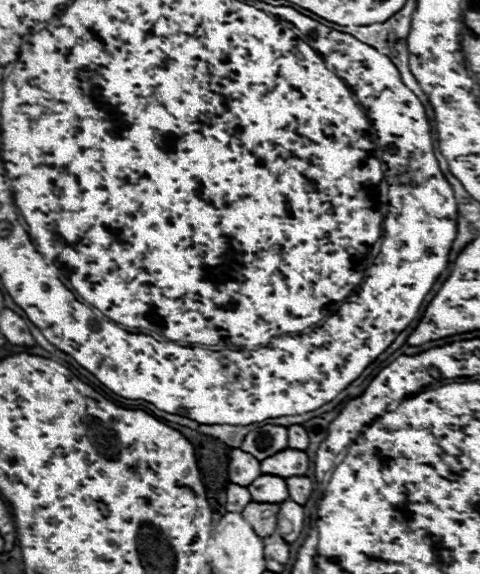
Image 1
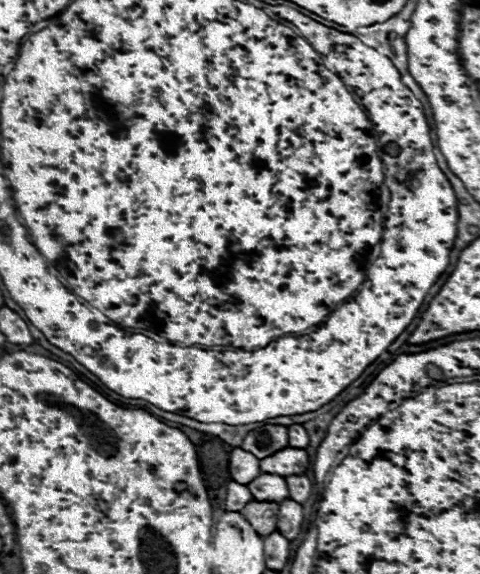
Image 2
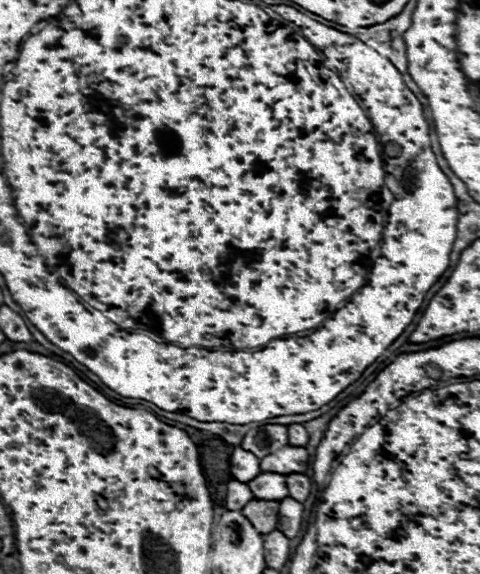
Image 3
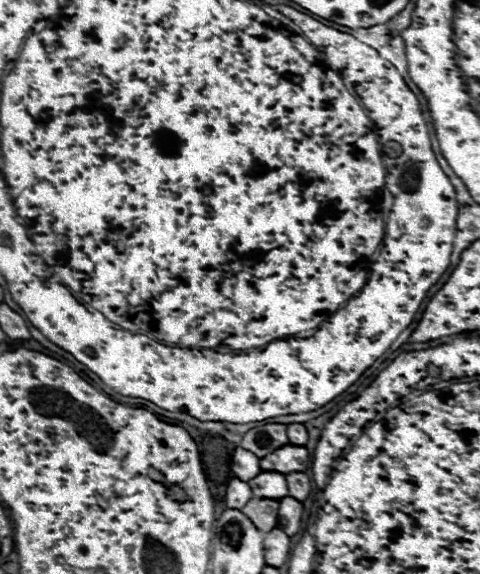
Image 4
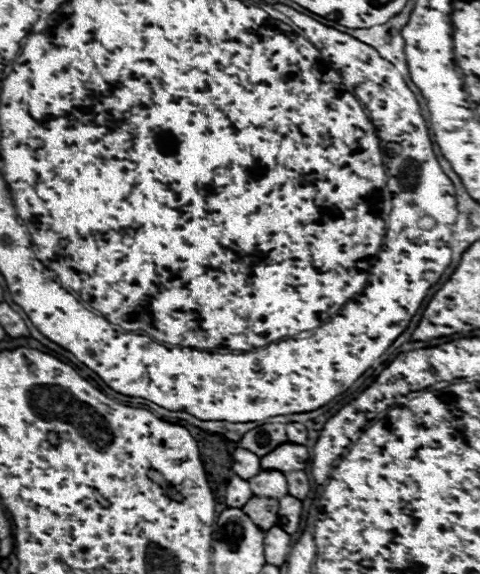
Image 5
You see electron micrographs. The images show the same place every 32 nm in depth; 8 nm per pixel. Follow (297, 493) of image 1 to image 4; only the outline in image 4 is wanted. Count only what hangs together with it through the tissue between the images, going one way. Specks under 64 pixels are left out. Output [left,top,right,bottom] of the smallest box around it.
[286,472,310,502]

